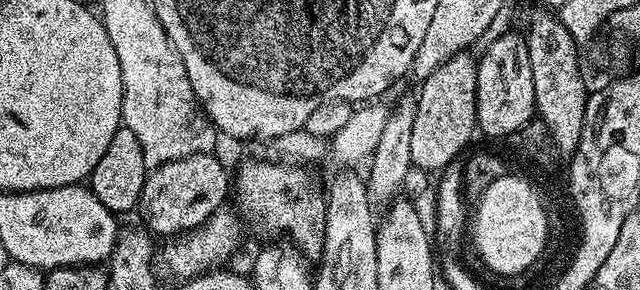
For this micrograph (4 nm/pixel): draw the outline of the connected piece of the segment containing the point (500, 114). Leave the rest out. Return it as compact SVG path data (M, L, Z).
M497 33L494 44L483 47L479 55L476 71L476 125L479 133L488 138L508 140L512 133L518 132L537 117L534 100L534 72L530 72L530 52L528 43L516 34Z

